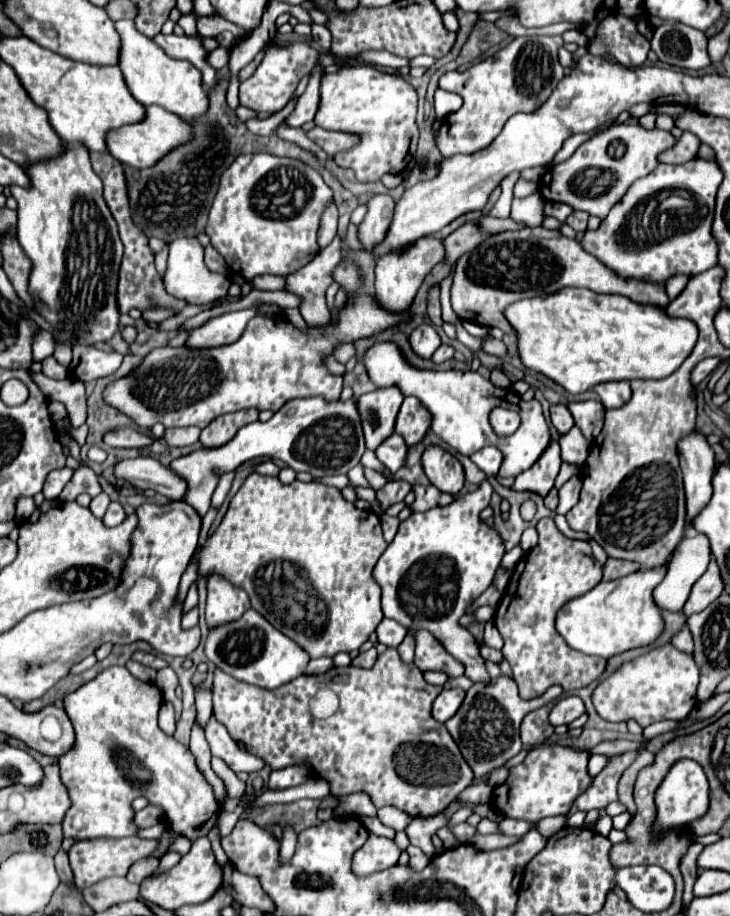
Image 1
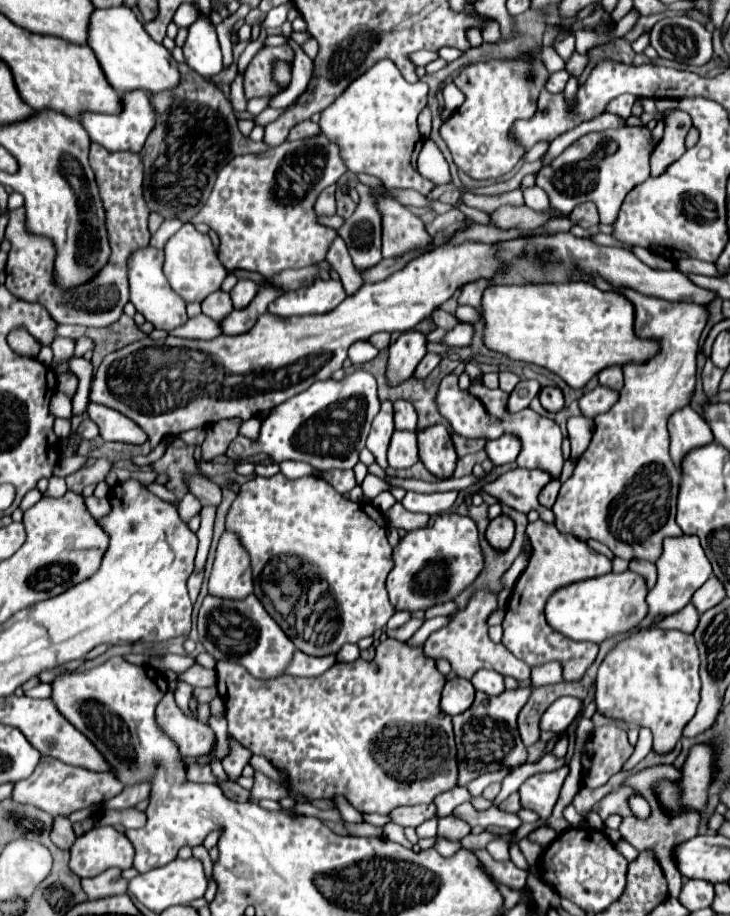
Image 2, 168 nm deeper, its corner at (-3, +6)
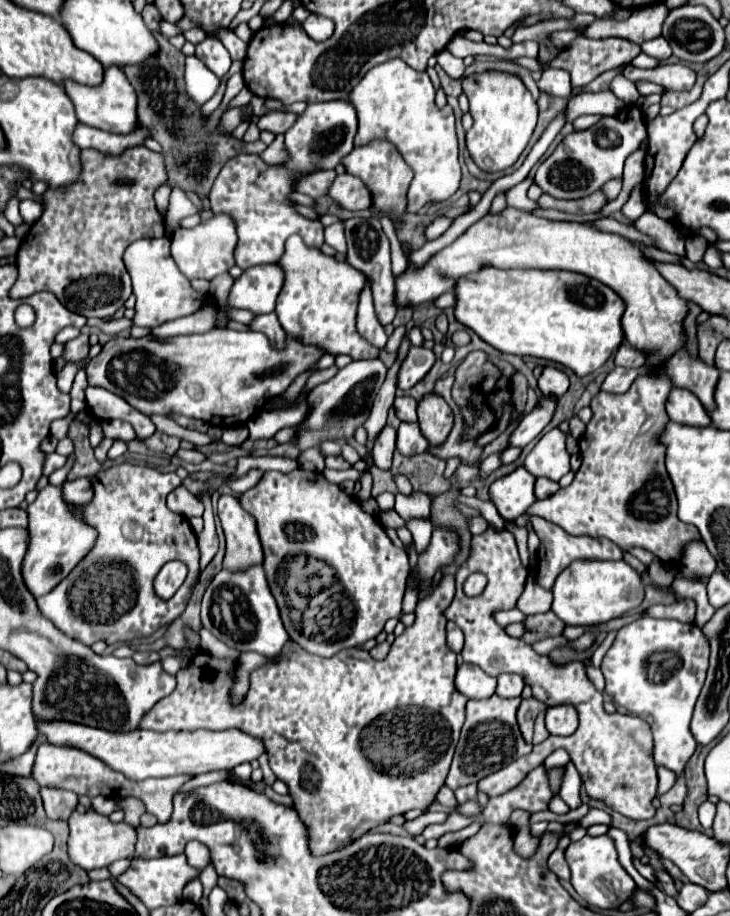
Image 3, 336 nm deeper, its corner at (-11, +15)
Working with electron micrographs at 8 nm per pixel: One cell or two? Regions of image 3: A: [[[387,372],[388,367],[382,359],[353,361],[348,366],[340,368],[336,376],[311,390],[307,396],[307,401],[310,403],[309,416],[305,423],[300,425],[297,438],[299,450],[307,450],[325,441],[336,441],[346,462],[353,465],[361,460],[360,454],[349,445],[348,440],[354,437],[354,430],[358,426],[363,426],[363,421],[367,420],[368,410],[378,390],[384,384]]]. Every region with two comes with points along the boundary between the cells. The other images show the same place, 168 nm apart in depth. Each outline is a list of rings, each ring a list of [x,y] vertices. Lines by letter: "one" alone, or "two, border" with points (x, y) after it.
A: one

